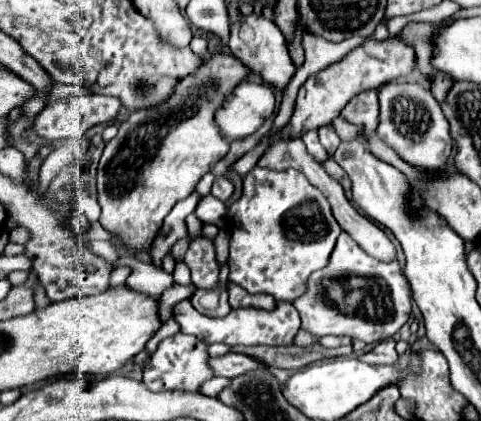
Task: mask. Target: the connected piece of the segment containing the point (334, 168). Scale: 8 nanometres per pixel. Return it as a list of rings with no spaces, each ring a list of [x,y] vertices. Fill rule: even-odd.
[[[327,160],[325,164],[323,164],[323,168],[325,168],[325,172],[329,174],[329,176],[333,176],[341,186],[343,186],[343,190],[345,190],[345,194],[347,194],[347,198],[351,198],[351,192],[349,192],[349,178],[345,176],[345,172],[343,172],[343,168],[335,162],[335,160]]]

